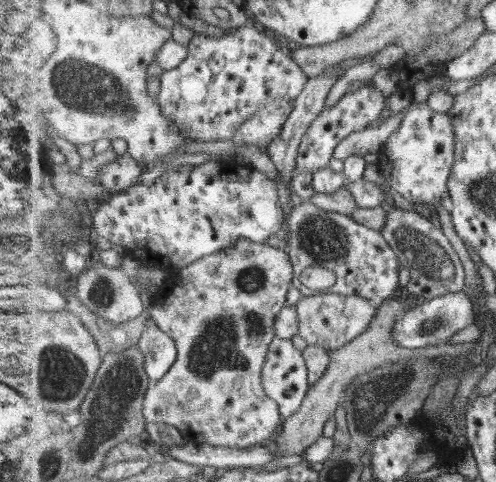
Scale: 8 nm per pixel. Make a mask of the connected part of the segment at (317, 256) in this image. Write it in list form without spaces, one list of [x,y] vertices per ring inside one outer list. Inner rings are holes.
[[[310,200],[301,202],[294,206],[293,210],[287,214],[287,222],[290,225],[289,234],[286,234],[288,240],[288,253],[295,265],[296,272],[293,277],[293,285],[307,298],[315,298],[319,292],[307,288],[301,282],[301,274],[305,268],[313,265],[321,265],[335,271],[337,282],[329,290],[333,290],[340,295],[359,295],[372,301],[381,302],[389,299],[396,294],[399,288],[399,274],[401,274],[400,256],[396,249],[392,248],[382,231],[365,227],[363,224],[355,221],[351,216],[338,214],[337,212],[326,212],[318,208]]]

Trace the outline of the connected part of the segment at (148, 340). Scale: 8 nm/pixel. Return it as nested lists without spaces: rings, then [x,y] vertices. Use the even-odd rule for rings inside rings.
[[[151,317],[138,342],[139,350],[145,354],[144,364],[151,383],[160,381],[175,365],[178,348],[175,339],[163,332]]]

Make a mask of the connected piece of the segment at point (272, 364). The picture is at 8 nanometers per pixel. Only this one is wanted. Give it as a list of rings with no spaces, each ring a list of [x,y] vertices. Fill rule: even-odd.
[[[276,337],[269,346],[268,362],[261,375],[263,375],[264,389],[274,401],[277,401],[283,420],[297,413],[301,403],[304,402],[309,390],[311,390],[304,350],[297,350],[291,340]]]

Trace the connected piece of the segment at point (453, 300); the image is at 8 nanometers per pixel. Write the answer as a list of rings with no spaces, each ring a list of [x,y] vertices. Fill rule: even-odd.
[[[459,291],[444,295],[440,294],[422,305],[410,307],[397,319],[397,323],[393,327],[393,338],[403,348],[421,348],[421,346],[449,342],[449,339],[455,333],[459,333],[463,328],[475,324],[474,318],[480,316],[480,314],[473,314],[473,302],[475,300],[471,296]]]

